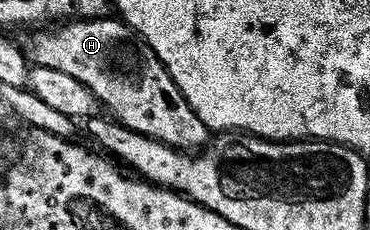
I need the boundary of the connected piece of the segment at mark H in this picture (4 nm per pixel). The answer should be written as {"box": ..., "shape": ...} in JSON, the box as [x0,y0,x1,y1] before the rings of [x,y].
{"box":[33,19,211,151],"shape":[[[70,19],[58,23],[51,33],[36,34],[33,60],[39,65],[64,71],[64,75],[72,75],[72,79],[90,89],[95,102],[101,108],[103,105],[113,120],[133,133],[142,133],[179,151],[194,151],[205,146],[211,140],[211,130],[175,87],[169,73],[158,63],[154,63],[149,73],[122,38],[128,33],[127,26],[121,20],[110,20]]]}

